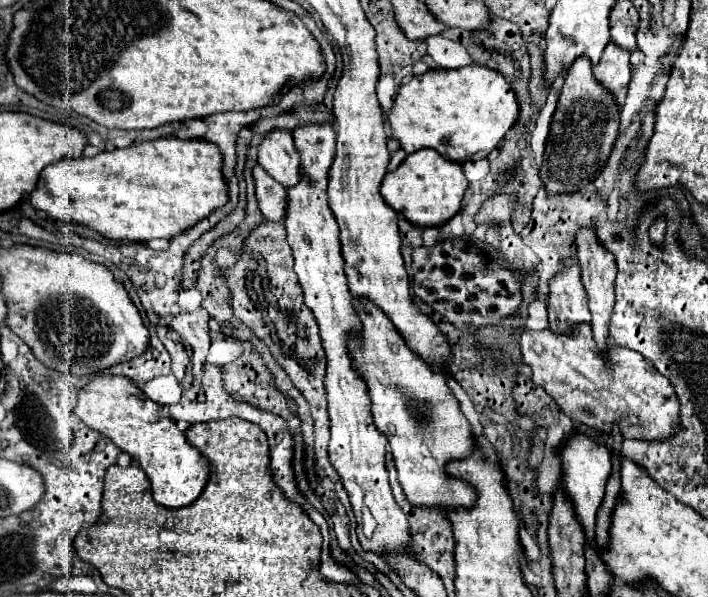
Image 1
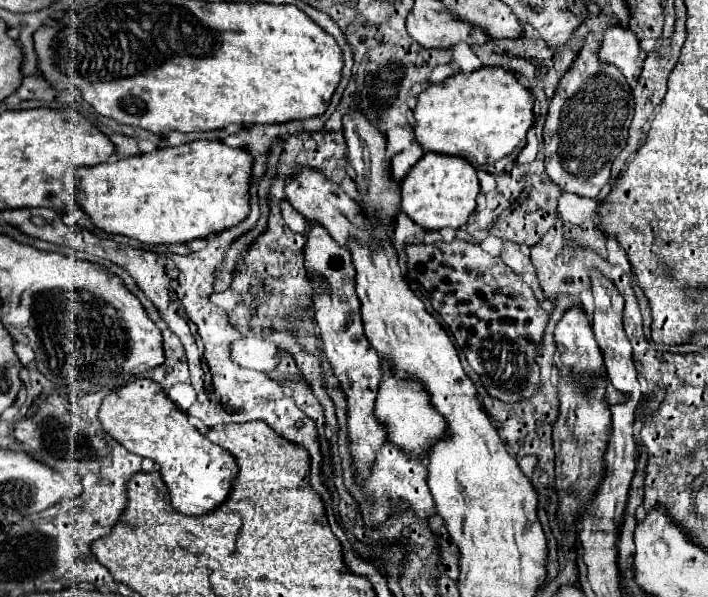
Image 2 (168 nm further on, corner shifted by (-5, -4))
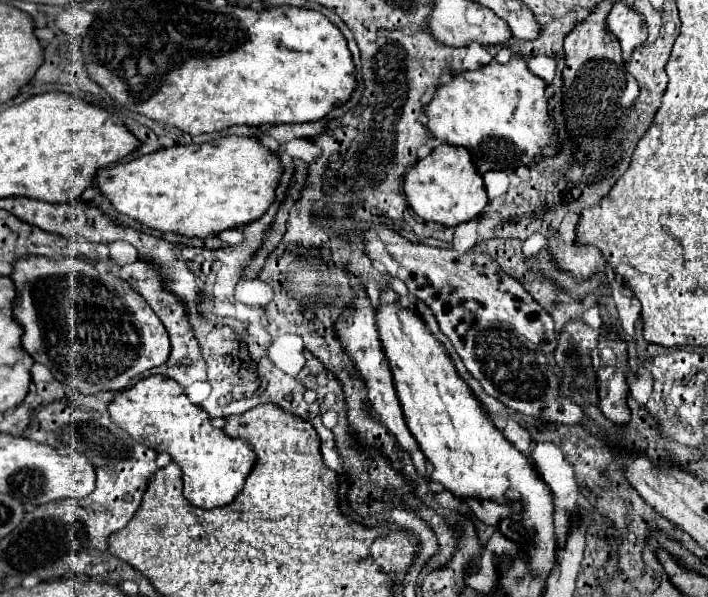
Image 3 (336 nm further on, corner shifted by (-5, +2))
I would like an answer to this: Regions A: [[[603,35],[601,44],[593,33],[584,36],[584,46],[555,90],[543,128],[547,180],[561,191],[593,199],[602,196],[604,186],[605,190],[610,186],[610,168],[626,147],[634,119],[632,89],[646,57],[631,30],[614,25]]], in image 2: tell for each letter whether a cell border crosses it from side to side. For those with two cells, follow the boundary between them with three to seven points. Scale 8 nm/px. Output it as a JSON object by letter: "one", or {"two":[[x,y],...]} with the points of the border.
{"A":{"two":[[601,44],[597,56],[602,61],[611,63],[633,88]]}}

